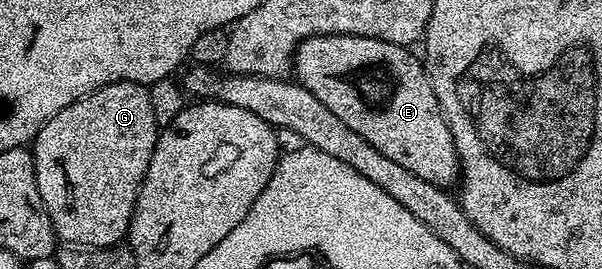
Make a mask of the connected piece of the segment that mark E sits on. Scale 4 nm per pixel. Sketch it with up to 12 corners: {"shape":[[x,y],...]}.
{"shape":[[319,34],[294,78],[430,184],[460,157],[409,47]]}

